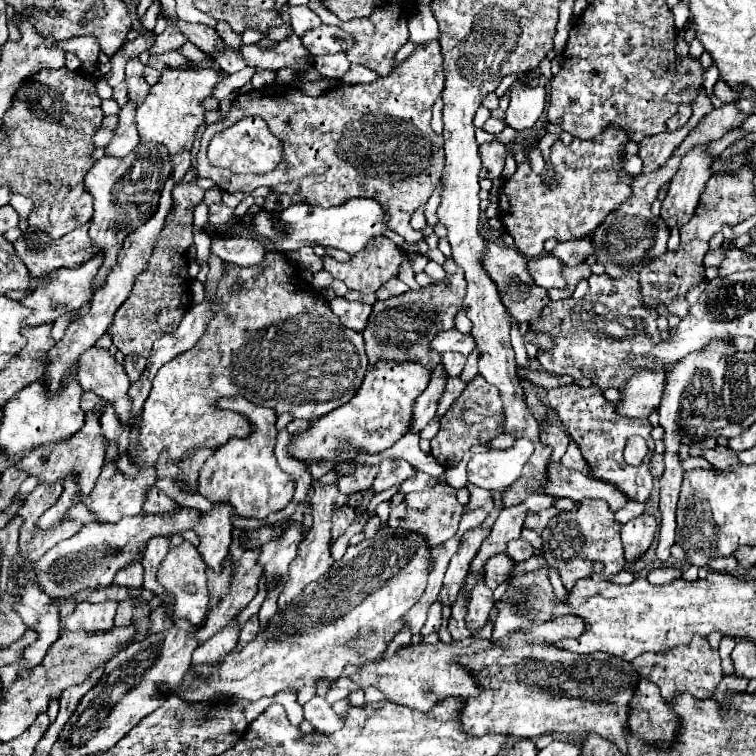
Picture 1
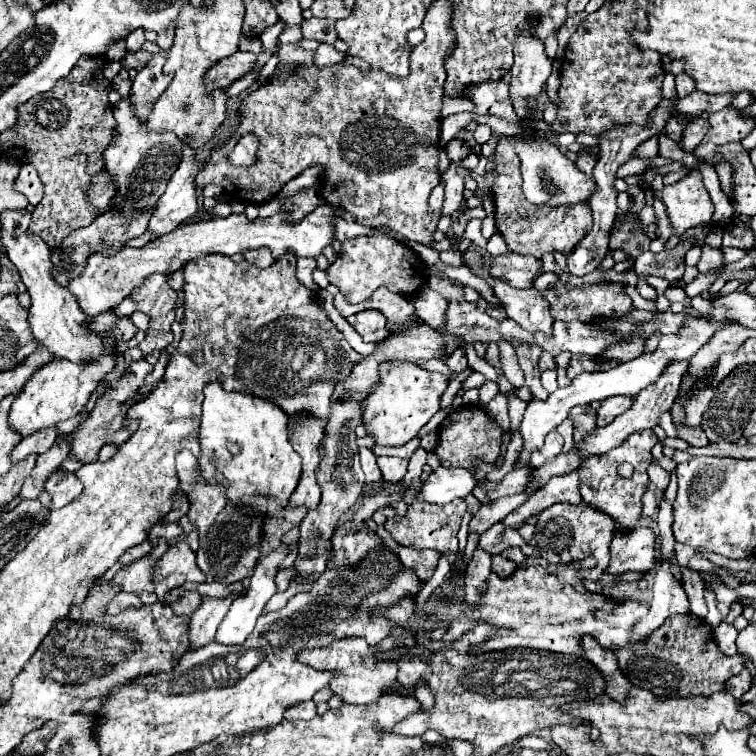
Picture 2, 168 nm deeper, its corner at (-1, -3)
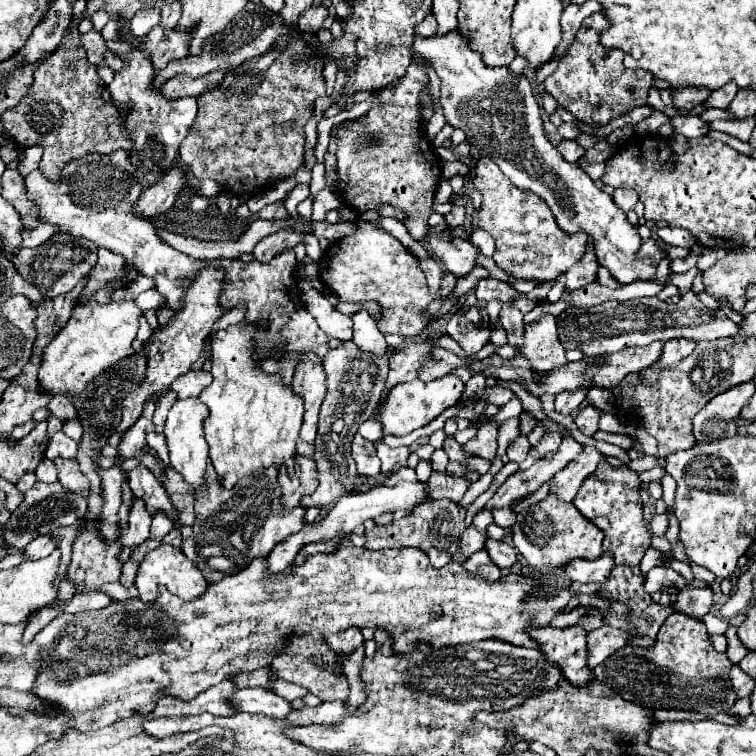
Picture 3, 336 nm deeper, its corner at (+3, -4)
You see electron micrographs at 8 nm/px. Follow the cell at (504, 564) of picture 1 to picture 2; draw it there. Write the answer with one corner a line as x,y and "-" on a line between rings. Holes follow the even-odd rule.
499,554
499,556
491,556
491,560
493,560
493,568
491,568
491,570
493,570
497,576
501,576
501,578
513,574
513,570
517,568
513,562
507,562
507,558
503,558
501,554

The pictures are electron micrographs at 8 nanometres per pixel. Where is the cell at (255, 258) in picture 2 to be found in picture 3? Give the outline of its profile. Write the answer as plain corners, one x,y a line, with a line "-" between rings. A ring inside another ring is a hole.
287,229
287,231
277,231
277,233
271,233
267,237
263,237
257,245
255,245
255,251
253,251
253,257
261,263
267,263
271,261
277,253
281,253
283,249
287,247
295,247
297,243
301,243
301,235
295,233
293,229

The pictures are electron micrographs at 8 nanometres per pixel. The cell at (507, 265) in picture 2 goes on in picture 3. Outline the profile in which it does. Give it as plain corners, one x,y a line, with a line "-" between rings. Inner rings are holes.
433,229
429,231
429,243
425,249
441,259
443,267
453,273
455,277
465,277
477,267
477,257
481,253
479,247
465,239
449,239
443,233
435,233

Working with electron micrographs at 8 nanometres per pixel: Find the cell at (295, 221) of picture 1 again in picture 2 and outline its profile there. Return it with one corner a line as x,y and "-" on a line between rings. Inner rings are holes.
327,204
319,206
313,214
307,214
301,222
291,224
285,214
275,214
267,220
249,220
245,214
229,214
227,218
209,218
209,220
197,220
187,222
183,226
177,226
171,234
159,236
155,242
143,246
143,248
123,248
115,254
95,254
91,256
91,262
87,262
87,270
71,282
69,290
75,294
81,310
87,316
97,316
109,310
115,310
125,298
129,298
135,290
139,290
151,274
171,274
181,270
185,264
195,262
199,258
205,258
209,254
225,254
233,256
237,252
255,250
261,246
267,246
275,258
281,258
285,252
291,252
295,256
307,256
317,258
325,246
329,246
335,238
331,220
335,220
335,210

